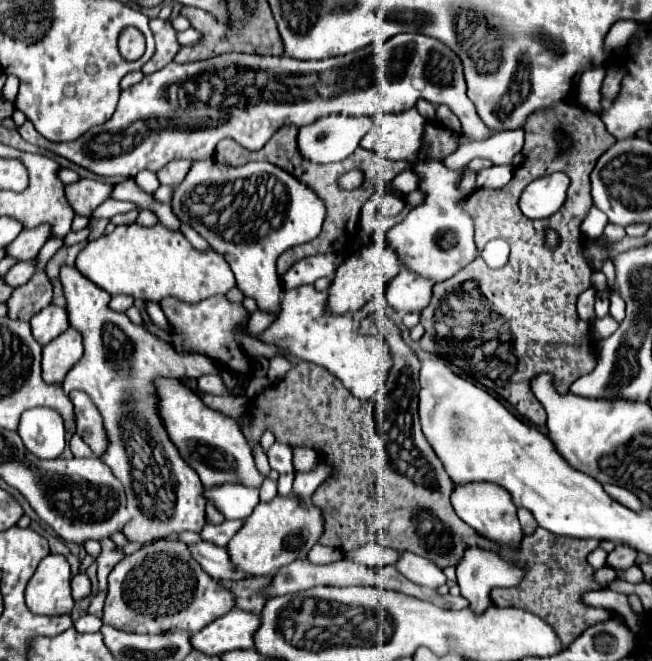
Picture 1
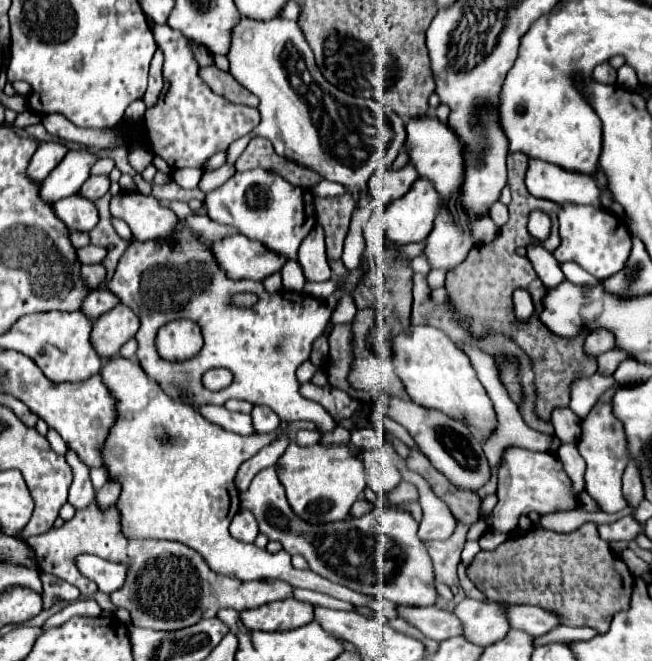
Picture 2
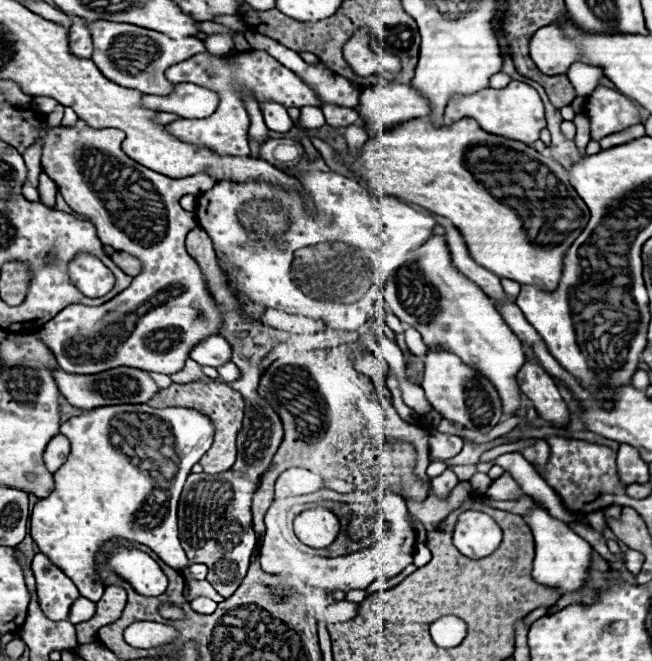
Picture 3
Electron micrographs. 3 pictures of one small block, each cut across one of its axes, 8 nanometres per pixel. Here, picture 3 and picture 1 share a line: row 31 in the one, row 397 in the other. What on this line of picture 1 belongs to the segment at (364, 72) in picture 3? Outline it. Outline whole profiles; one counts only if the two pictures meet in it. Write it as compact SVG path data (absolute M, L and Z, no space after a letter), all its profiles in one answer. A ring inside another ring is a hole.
M310 284L284 292L282 314L266 332L262 332L260 340L266 344L282 344L296 358L328 368L354 396L362 400L368 400L378 386L386 382L392 364L388 344L382 336L354 334L352 316L330 316L326 312L326 292L314 290Z

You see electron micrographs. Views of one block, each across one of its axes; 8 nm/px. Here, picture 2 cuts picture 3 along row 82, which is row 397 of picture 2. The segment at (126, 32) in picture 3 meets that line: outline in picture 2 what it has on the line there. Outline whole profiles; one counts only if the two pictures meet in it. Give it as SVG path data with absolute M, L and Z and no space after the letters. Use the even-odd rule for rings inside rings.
M110 358L100 374L114 398L118 398L118 422L110 428L102 454L110 480L122 484L118 508L126 536L182 542L194 548L218 574L240 580L284 580L294 588L324 592L352 606L372 608L386 620L400 618L396 604L388 600L362 596L312 570L296 570L286 550L270 554L256 544L232 538L228 526L240 510L238 488L234 484L236 472L242 462L270 444L282 430L262 436L236 436L234 432L226 432L210 424L188 404L166 396L134 360Z

